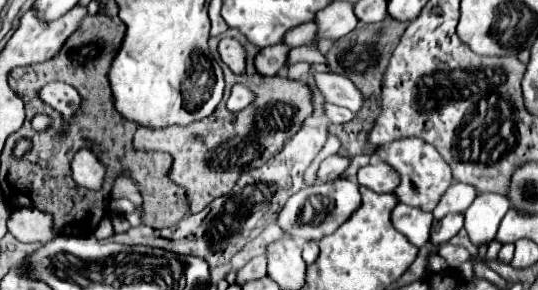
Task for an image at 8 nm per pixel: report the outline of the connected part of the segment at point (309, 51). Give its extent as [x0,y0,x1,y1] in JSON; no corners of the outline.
[289,45,327,63]

